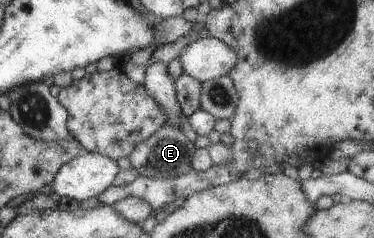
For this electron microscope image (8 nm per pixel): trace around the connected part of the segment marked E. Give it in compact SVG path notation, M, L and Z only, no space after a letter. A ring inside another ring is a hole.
M166 124L139 142L129 160L139 176L176 178L192 170L194 149L194 142L178 126Z

